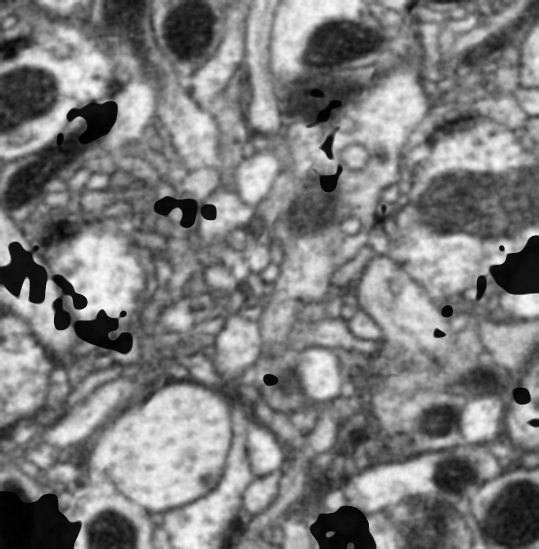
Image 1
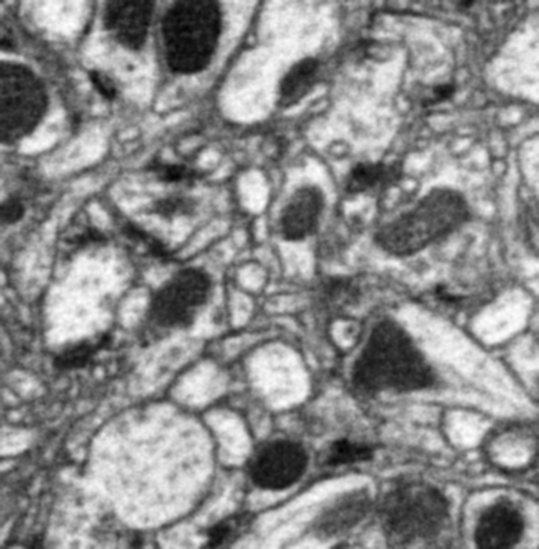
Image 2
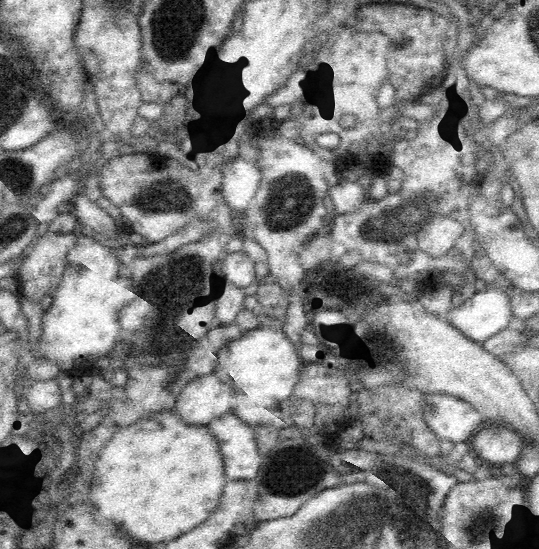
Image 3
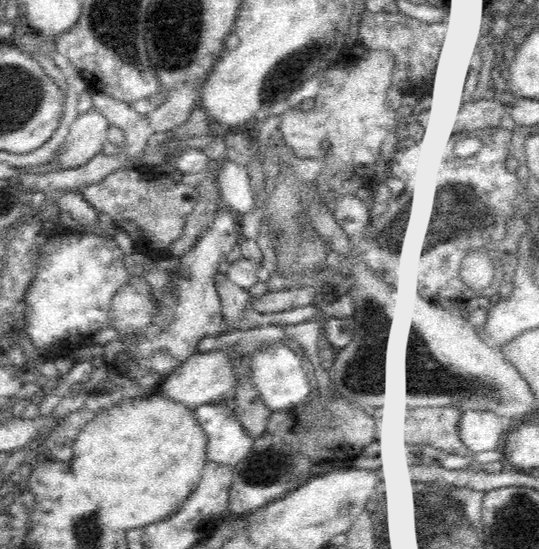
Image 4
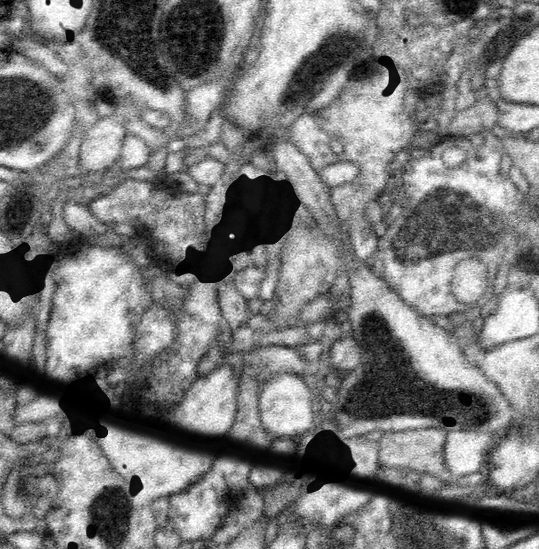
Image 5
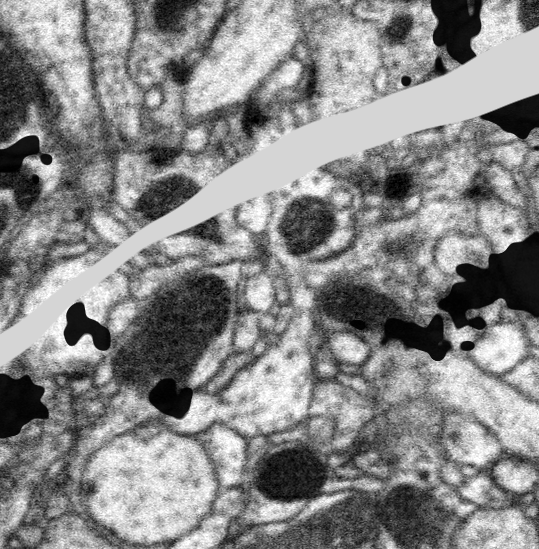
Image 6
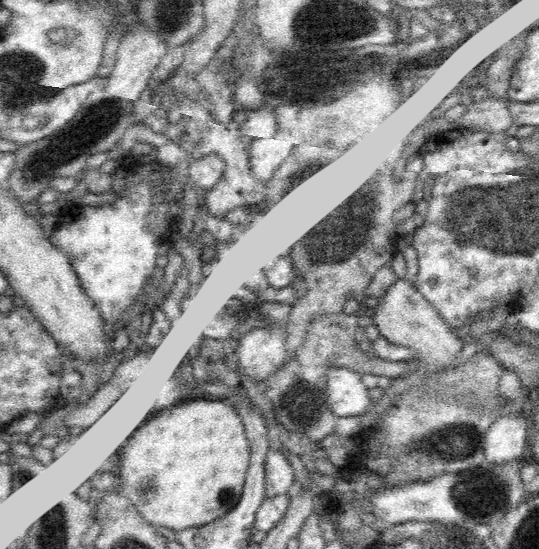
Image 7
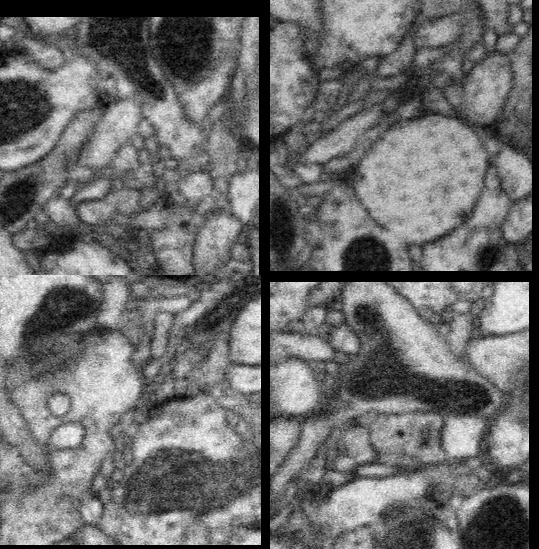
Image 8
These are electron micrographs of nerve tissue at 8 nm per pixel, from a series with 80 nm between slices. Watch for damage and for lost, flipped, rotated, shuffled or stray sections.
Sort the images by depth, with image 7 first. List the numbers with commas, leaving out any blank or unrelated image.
7, 1, 8, 5, 4, 2, 3, 6

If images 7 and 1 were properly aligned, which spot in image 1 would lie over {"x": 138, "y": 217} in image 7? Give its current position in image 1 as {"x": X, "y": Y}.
{"x": 128, "y": 232}

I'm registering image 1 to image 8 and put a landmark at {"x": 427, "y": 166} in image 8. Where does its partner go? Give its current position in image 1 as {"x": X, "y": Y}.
{"x": 171, "y": 437}

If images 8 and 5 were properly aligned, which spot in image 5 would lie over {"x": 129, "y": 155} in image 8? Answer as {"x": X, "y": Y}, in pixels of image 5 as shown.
{"x": 138, "y": 147}

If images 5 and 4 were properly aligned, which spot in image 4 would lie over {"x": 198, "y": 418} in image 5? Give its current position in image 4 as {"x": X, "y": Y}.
{"x": 197, "y": 386}

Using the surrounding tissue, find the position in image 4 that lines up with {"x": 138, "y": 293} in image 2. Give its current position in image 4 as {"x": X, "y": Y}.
{"x": 123, "y": 292}

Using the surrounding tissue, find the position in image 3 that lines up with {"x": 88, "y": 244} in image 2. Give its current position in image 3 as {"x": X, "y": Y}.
{"x": 76, "y": 235}

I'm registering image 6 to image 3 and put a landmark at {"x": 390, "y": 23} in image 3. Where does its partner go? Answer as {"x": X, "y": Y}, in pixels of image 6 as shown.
{"x": 390, "y": 10}

